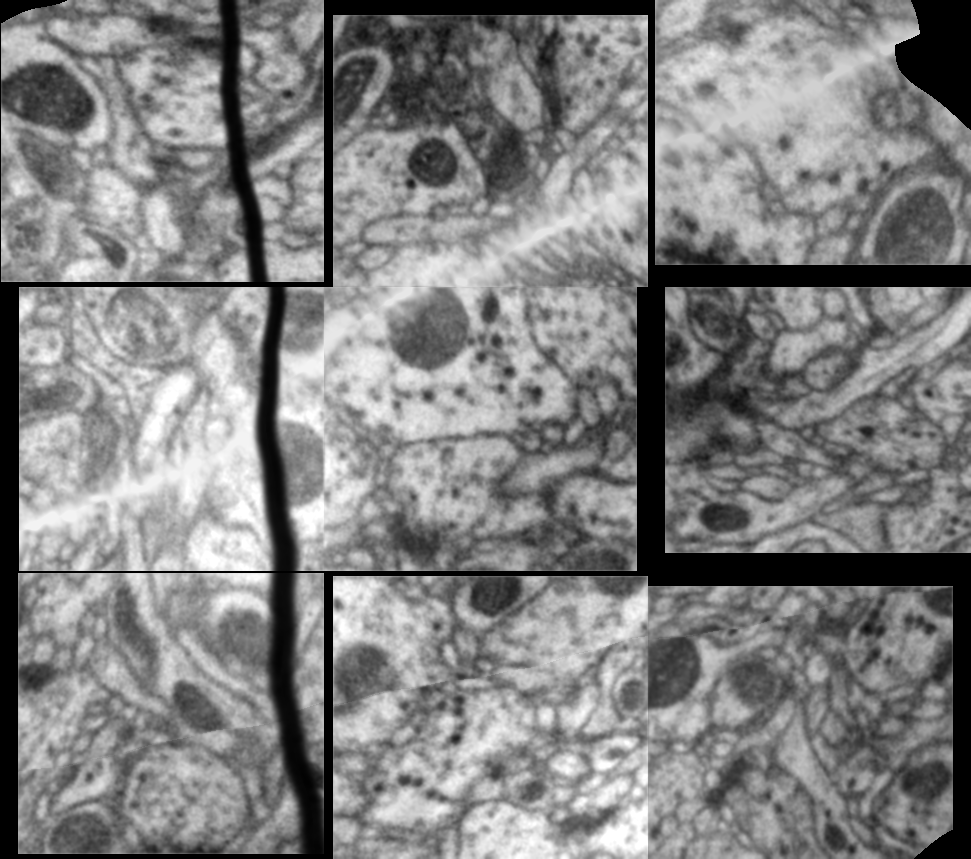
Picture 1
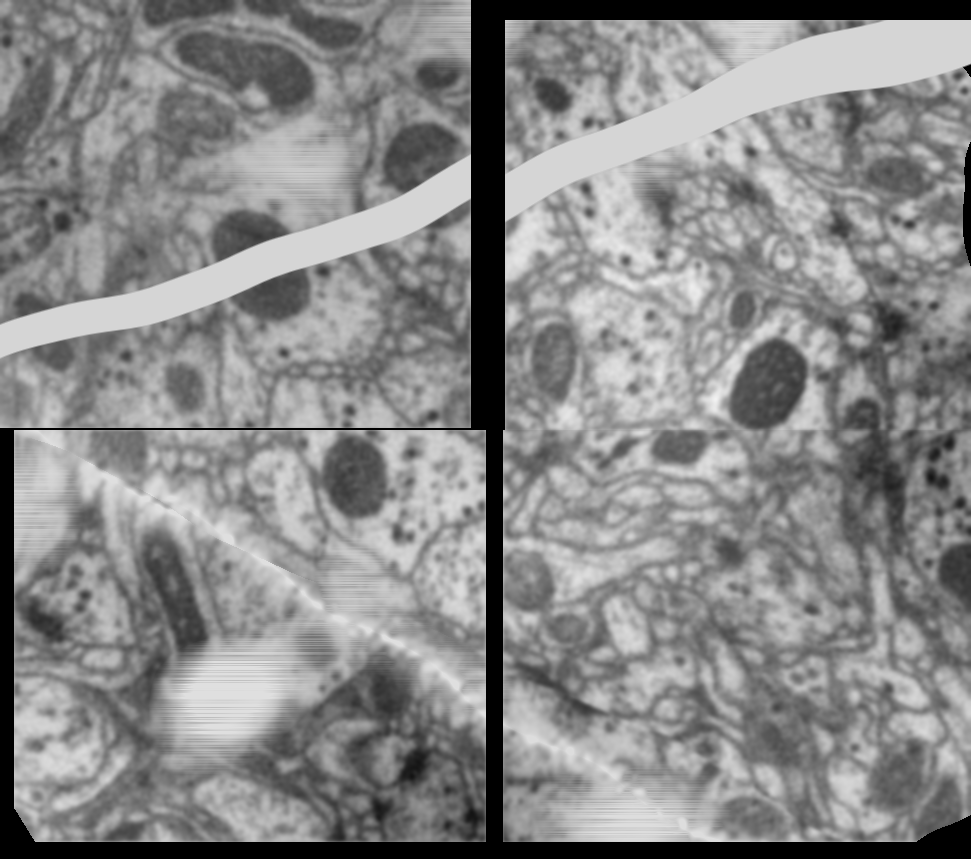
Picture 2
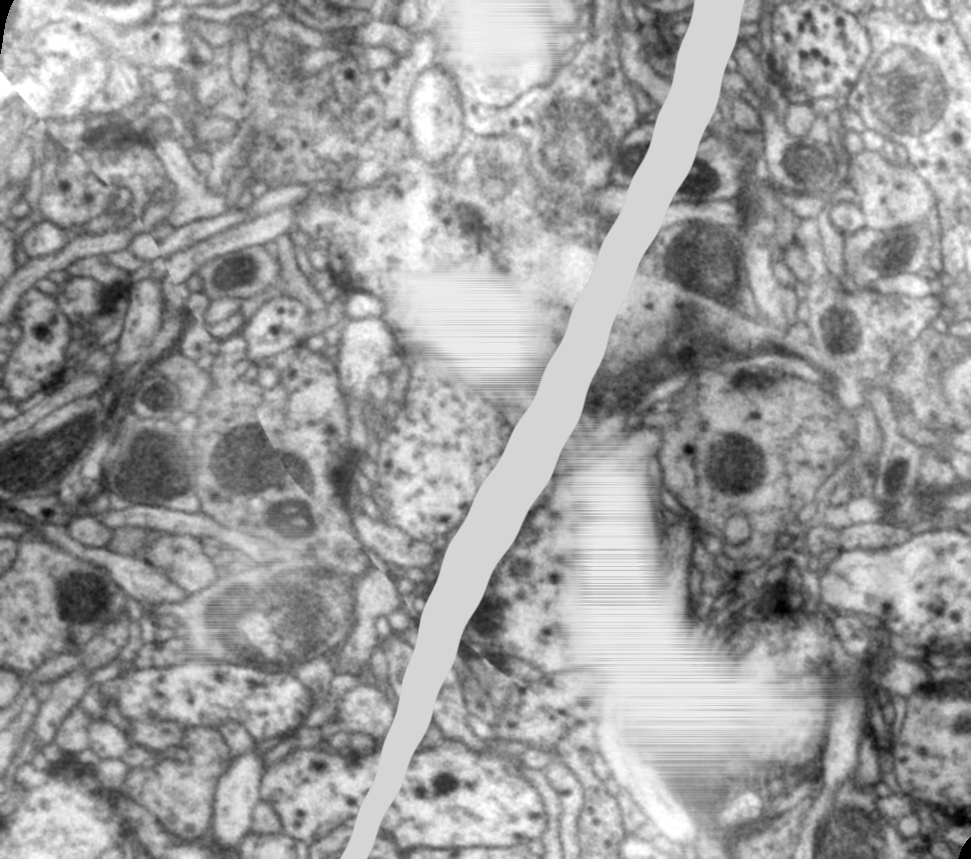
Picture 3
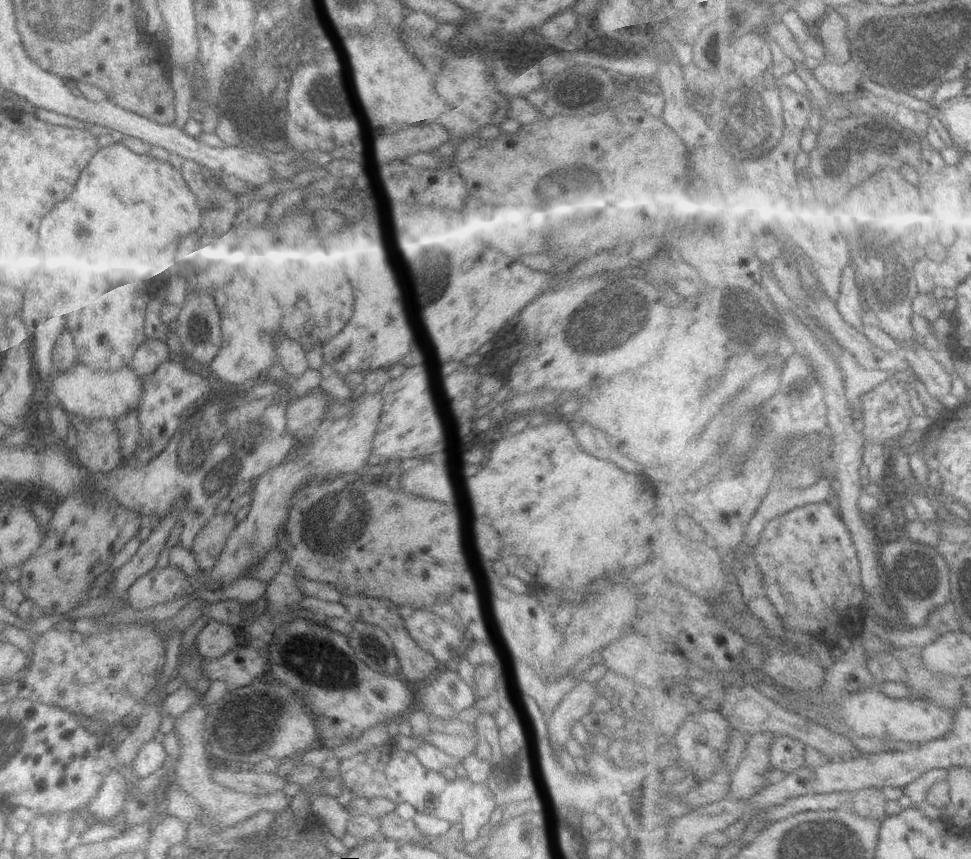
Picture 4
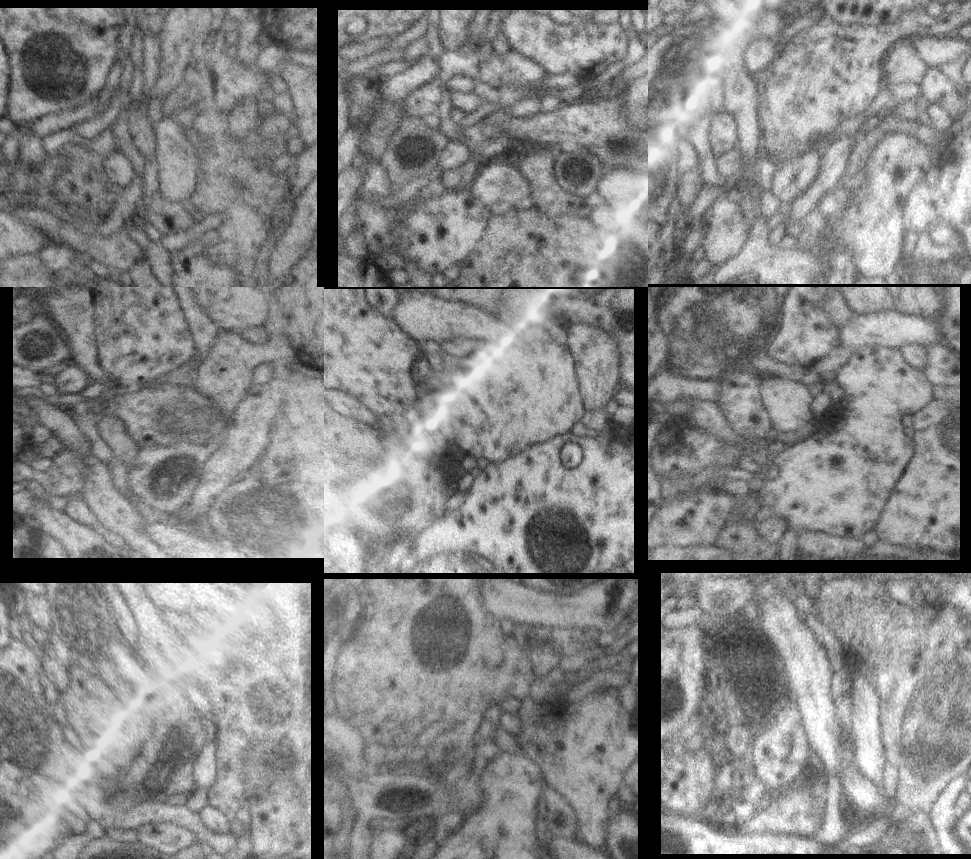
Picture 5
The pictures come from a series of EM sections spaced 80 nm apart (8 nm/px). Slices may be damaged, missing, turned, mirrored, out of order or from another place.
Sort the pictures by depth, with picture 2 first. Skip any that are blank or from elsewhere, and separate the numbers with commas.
2, 1, 4, 5, 3

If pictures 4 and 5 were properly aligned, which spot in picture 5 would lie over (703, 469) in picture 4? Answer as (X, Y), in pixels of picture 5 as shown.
(262, 383)

